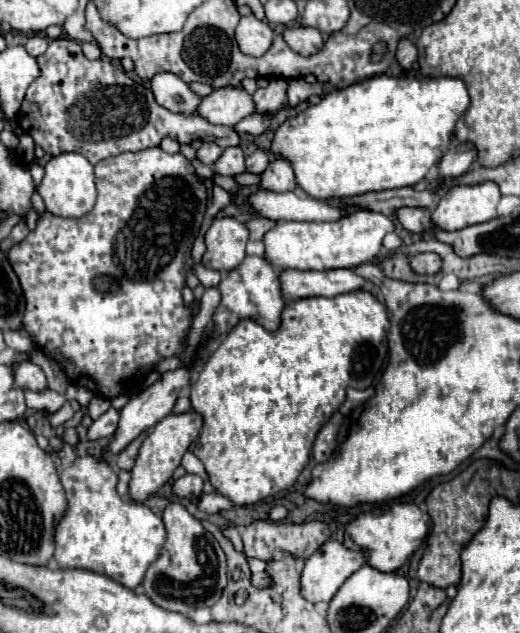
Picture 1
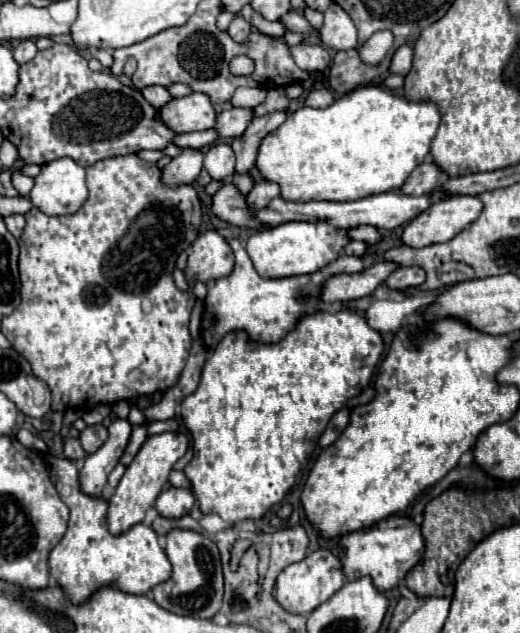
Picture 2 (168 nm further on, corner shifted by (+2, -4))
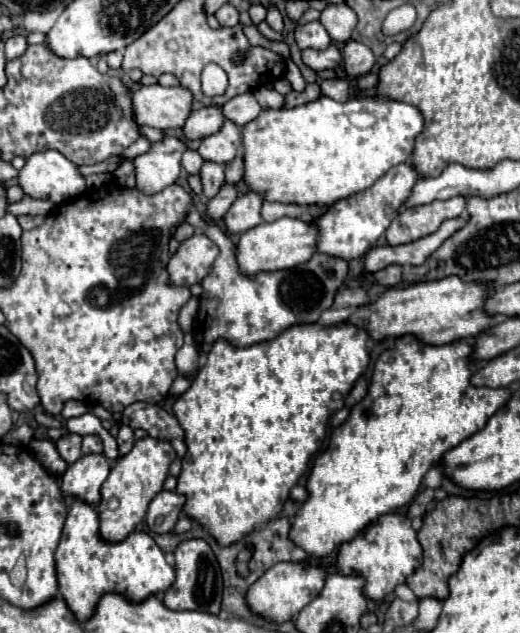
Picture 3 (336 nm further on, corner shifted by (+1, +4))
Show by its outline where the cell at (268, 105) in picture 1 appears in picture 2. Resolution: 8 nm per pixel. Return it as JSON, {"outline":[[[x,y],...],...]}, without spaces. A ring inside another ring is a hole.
{"outline":[[[232,107],[232,109],[226,109],[218,115],[216,119],[216,129],[220,133],[222,139],[228,139],[228,137],[240,137],[248,125],[252,123],[254,119],[254,109],[248,109],[248,107]]]}

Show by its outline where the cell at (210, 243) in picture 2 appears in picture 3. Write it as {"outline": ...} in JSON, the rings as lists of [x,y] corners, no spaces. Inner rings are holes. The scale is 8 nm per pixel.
{"outline":[[[203,233],[187,237],[169,257],[169,265],[165,265],[165,269],[169,269],[169,283],[185,287],[199,283],[213,267],[217,255],[217,245]]]}

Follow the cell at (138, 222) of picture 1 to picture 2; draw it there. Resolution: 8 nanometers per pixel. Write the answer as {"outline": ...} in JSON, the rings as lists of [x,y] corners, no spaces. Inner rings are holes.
{"outline":[[[124,155],[124,157],[112,157],[108,161],[98,161],[96,165],[90,165],[86,169],[86,185],[90,191],[88,201],[84,207],[70,217],[50,217],[42,213],[40,209],[32,207],[26,213],[26,227],[22,237],[18,239],[20,245],[20,307],[10,315],[2,319],[2,333],[12,343],[12,347],[24,355],[32,367],[32,373],[48,383],[52,391],[52,409],[64,411],[66,407],[78,407],[82,411],[88,411],[100,403],[114,405],[120,399],[134,401],[140,409],[150,405],[148,395],[158,389],[168,389],[176,383],[180,371],[186,365],[188,351],[192,345],[192,335],[188,331],[192,307],[196,303],[196,297],[192,293],[180,293],[172,281],[172,271],[176,267],[176,259],[182,251],[186,251],[192,241],[198,237],[198,229],[202,223],[202,205],[198,199],[198,191],[192,185],[166,185],[162,181],[162,167],[154,161],[144,161],[138,155]],[[144,301],[152,303],[150,311],[144,311]]]}

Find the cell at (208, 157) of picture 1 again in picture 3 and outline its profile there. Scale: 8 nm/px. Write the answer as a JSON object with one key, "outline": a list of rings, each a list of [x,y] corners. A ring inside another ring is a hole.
{"outline":[[[165,135],[163,141],[151,143],[151,149],[133,159],[137,189],[145,195],[159,193],[167,185],[173,185],[181,171],[181,155],[185,153],[181,139]]]}

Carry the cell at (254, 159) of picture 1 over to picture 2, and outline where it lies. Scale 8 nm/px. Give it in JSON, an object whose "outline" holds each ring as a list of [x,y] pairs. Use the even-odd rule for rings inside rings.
{"outline":[[[236,173],[236,175],[232,177],[232,183],[240,189],[240,193],[248,195],[250,189],[252,189],[252,185],[254,185],[254,179],[252,179],[248,173]]]}

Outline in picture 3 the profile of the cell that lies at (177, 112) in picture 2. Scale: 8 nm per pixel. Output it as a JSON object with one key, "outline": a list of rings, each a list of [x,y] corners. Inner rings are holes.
{"outline":[[[139,85],[137,89],[129,89],[129,97],[133,101],[133,117],[137,125],[147,125],[155,129],[173,129],[183,127],[187,115],[191,113],[193,97],[183,87],[161,87],[161,85]]]}

